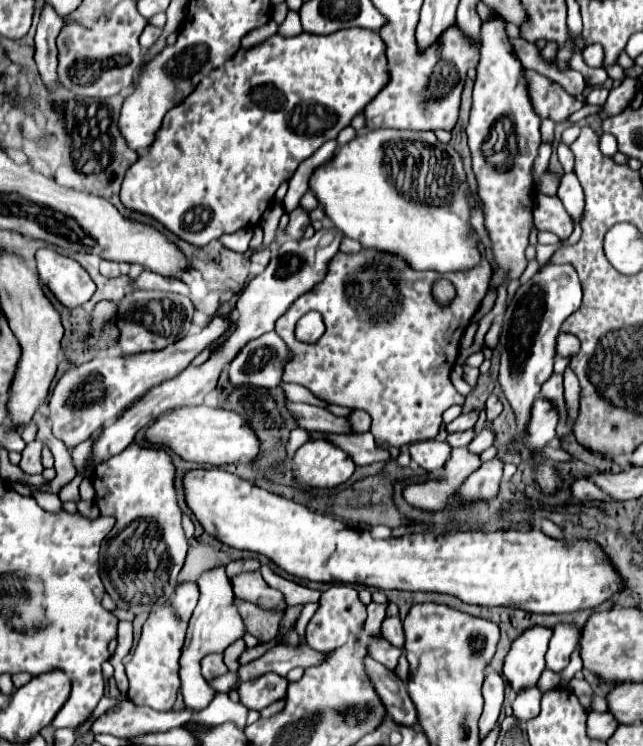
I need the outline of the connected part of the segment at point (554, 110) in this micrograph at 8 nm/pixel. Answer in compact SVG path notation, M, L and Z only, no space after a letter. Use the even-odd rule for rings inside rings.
M526 71L526 77L532 105L542 119L548 117L556 123L562 123L568 119L568 115L586 105L584 101L578 101L576 97L564 93L564 89L556 87L556 83L550 83L546 77L540 77L532 71Z

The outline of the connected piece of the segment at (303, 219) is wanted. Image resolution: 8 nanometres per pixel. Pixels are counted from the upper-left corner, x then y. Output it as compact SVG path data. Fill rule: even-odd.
M298 205L298 207L290 213L290 223L288 223L288 227L286 227L286 235L288 235L290 239L300 239L310 223L312 223L312 221L310 221L310 213L308 213L304 207Z

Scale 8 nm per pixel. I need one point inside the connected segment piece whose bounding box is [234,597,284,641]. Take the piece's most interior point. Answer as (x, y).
(264, 624)

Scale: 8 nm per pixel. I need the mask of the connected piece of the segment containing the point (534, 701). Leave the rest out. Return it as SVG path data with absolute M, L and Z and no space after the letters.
M538 685L534 687L528 687L528 689L522 689L514 703L512 703L512 709L514 709L514 717L520 721L520 723L526 723L528 719L536 717L536 713L540 713L540 689Z

